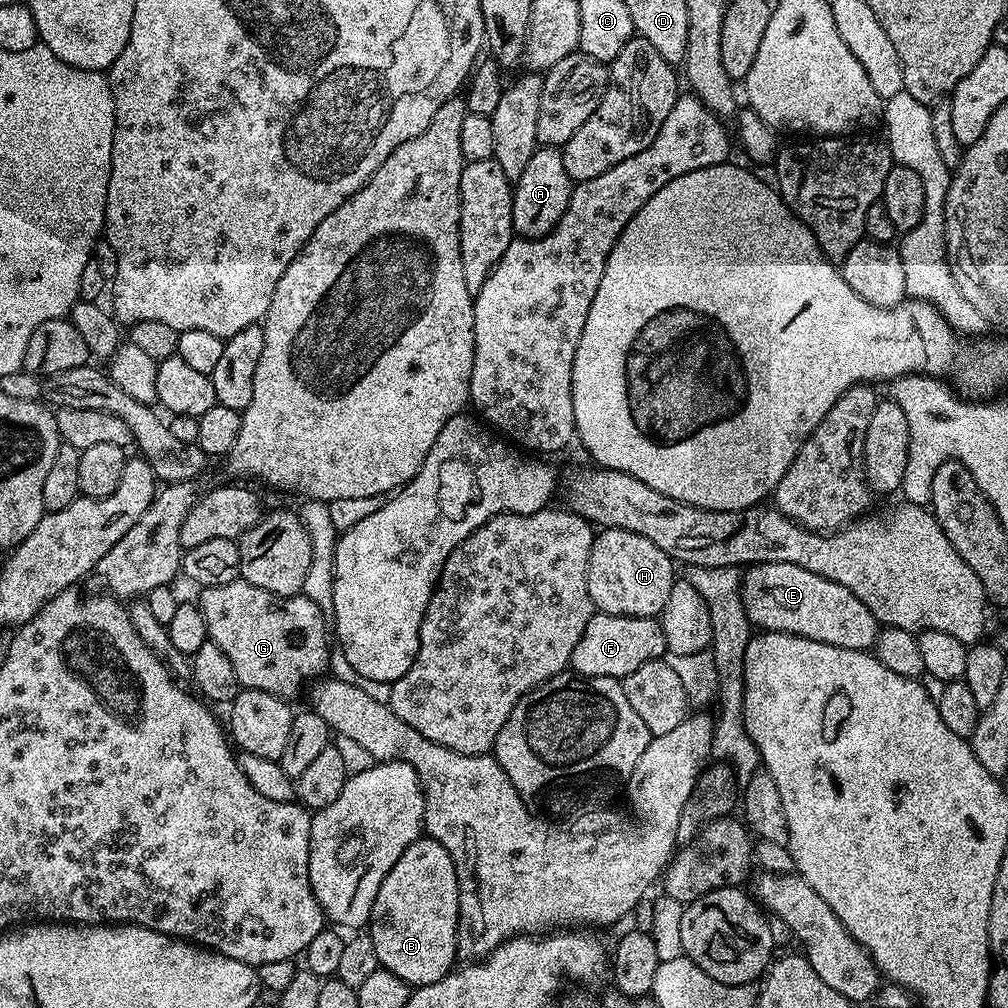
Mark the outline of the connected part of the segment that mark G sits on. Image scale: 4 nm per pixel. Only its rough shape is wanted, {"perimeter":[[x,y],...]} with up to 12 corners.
{"perimeter":[[239,579],[201,588],[241,689],[329,671],[326,612]]}

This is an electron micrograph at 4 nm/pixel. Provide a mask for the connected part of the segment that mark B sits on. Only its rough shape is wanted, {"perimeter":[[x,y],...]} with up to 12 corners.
{"perimeter":[[416,840],[378,886],[380,967],[413,989],[457,963],[460,887]]}

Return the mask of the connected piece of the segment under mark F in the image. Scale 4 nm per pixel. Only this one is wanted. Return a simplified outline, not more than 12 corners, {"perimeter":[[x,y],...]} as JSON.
{"perimeter":[[593,611],[570,665],[629,676],[659,660],[659,619]]}

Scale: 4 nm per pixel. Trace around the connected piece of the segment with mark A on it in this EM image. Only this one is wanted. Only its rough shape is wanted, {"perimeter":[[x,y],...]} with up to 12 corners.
{"perimeter":[[537,147],[512,190],[512,231],[537,240],[574,182],[564,153]]}

